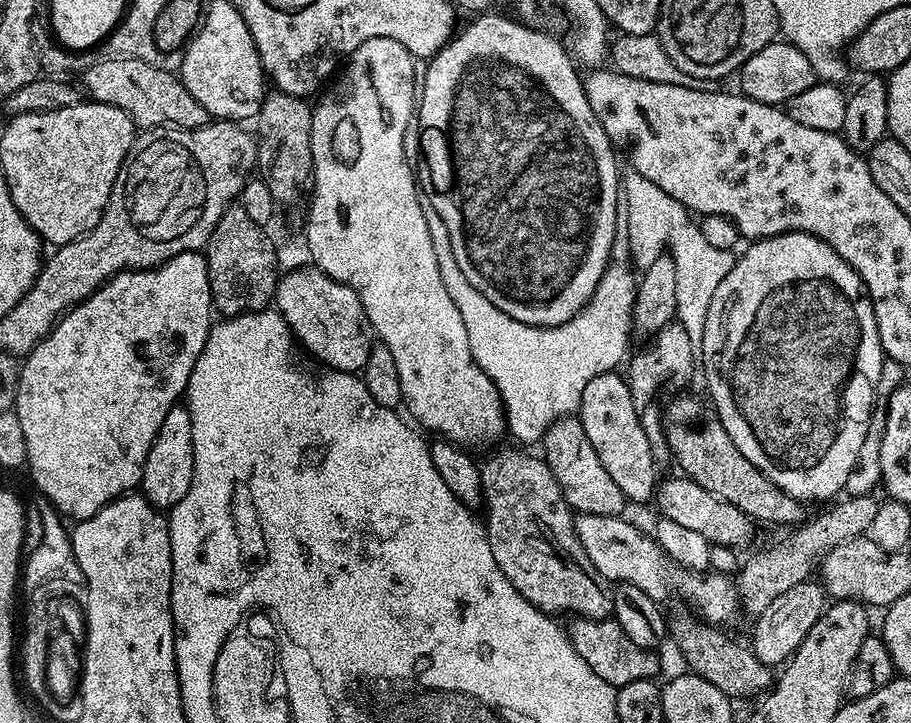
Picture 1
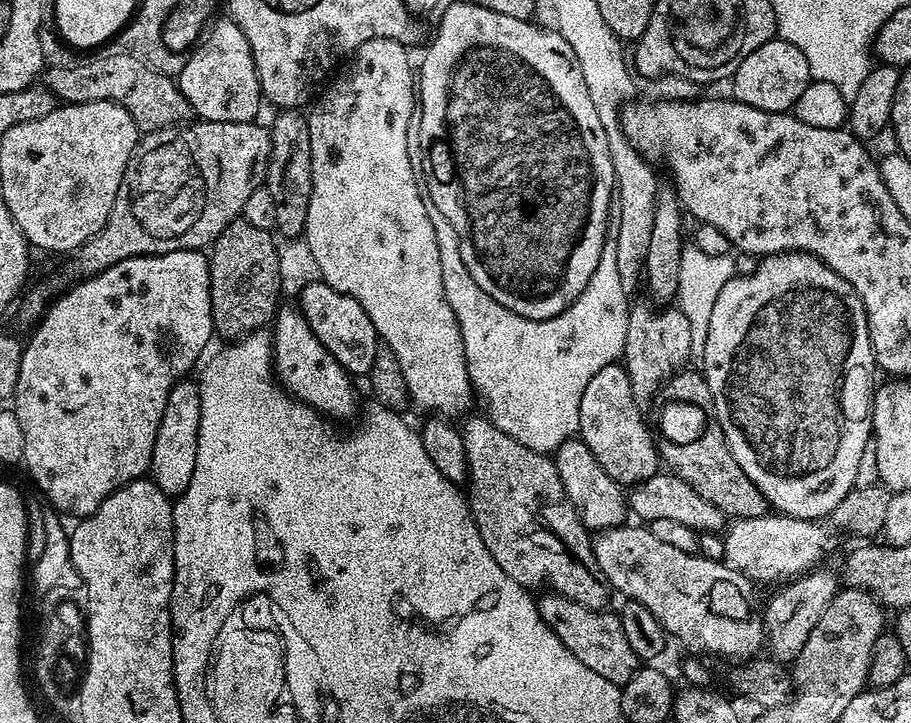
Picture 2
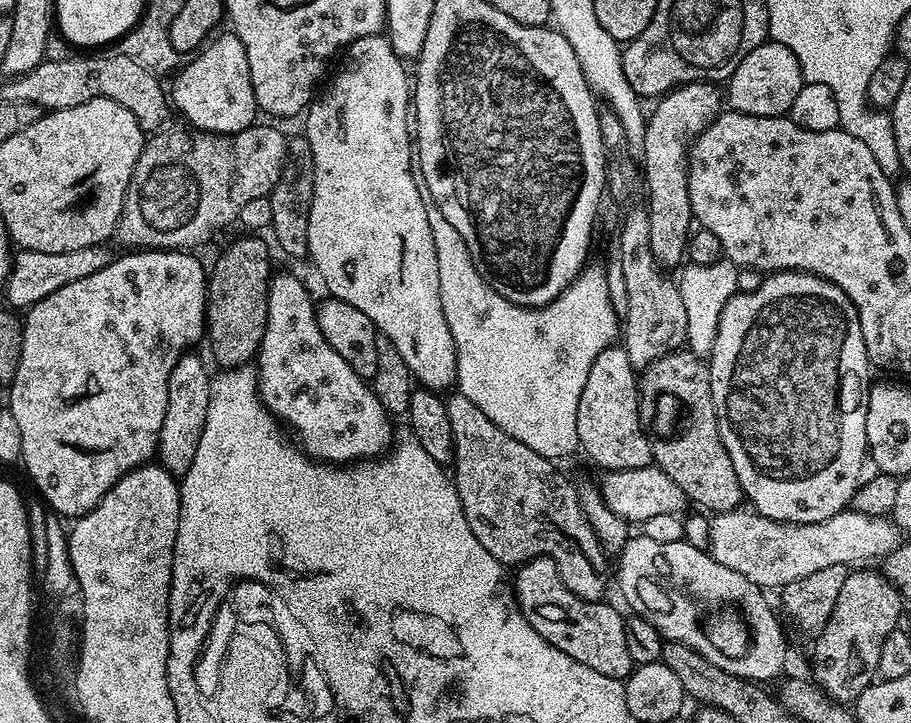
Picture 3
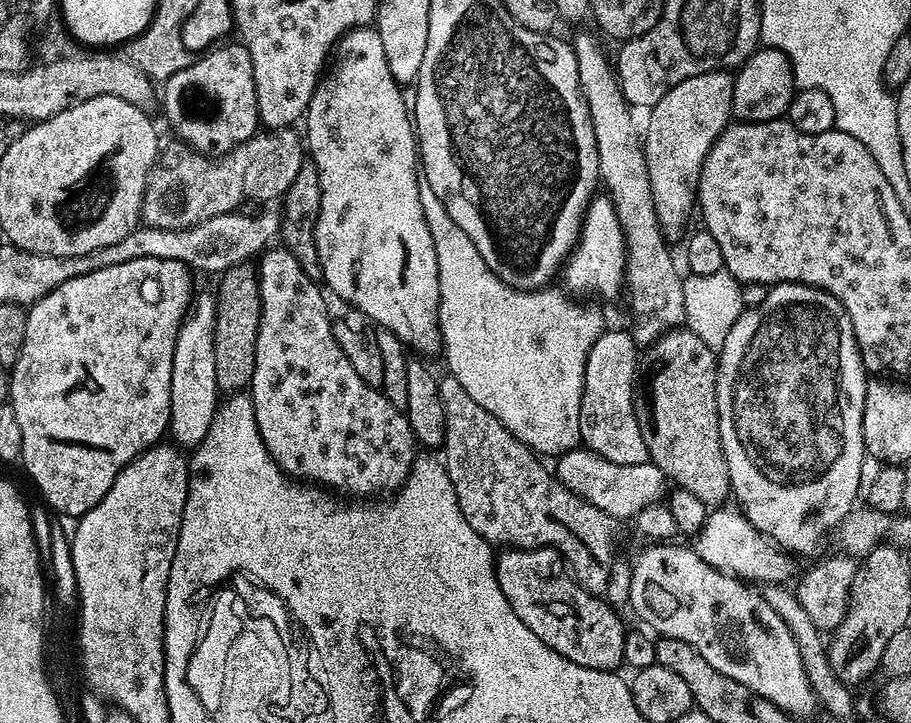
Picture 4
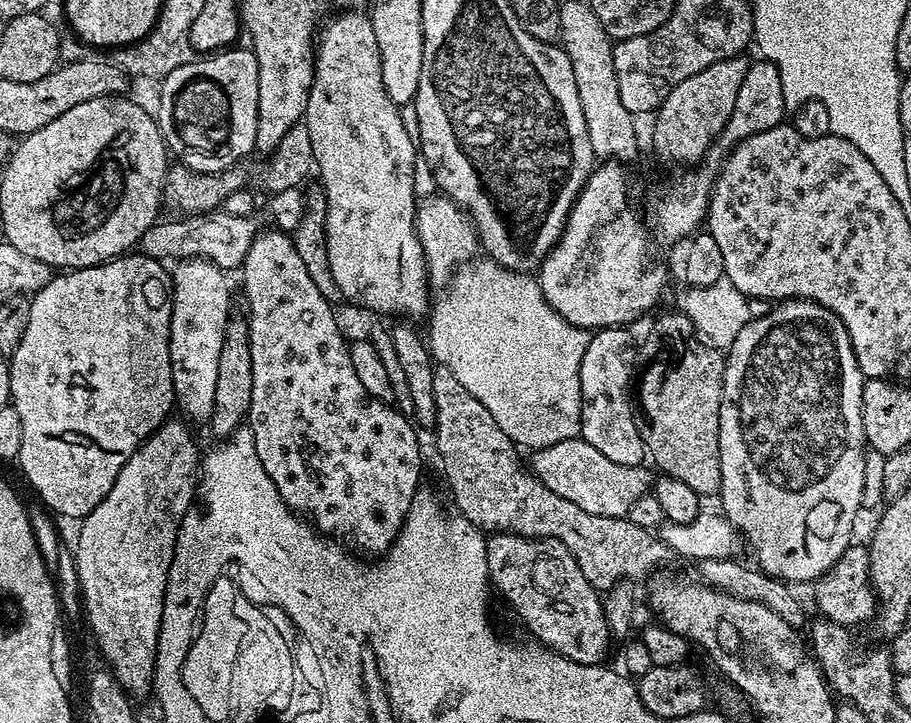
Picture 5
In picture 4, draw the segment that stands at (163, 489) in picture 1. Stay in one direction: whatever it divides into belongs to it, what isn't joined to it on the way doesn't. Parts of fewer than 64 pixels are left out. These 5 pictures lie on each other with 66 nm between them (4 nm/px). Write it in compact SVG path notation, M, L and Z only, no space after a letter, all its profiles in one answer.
M211 291L195 297L188 315L184 317L178 330L178 342L174 346L174 370L170 374L170 422L168 432L171 439L181 449L195 450L206 438L210 422L222 393L216 381L214 370L214 318L216 317L216 297Z

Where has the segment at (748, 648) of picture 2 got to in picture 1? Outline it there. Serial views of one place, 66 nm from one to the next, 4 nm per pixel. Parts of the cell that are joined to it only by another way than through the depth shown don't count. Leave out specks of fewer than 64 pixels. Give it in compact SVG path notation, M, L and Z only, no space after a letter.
M582 513L575 517L576 533L586 550L586 558L594 562L598 574L610 582L638 586L650 599L664 602L667 596L685 596L701 620L717 626L728 626L737 615L741 615L740 593L731 575L709 570L705 573L691 572L675 564L667 556L651 535L635 528L623 515L603 516L602 514Z

